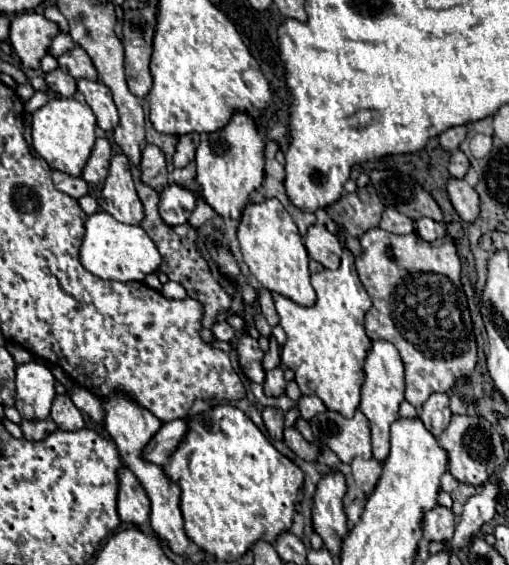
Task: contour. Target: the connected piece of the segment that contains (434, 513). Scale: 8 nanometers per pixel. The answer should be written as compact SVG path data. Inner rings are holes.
M435 506L423 518L423 538L429 542L431 540L449 542L453 538L453 530L455 530L455 514L449 508Z

